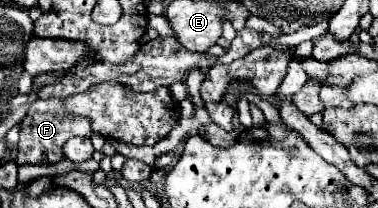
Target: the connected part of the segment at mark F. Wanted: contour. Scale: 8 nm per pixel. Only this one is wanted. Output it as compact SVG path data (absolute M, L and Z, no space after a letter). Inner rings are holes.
M63 98L51 100L37 100L27 118L21 122L21 136L19 136L19 154L17 164L55 164L63 160L63 144L71 136L91 136L91 120L79 114L69 114L63 108Z

